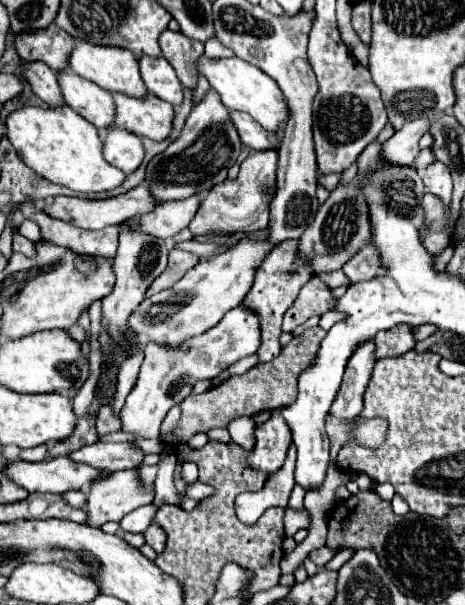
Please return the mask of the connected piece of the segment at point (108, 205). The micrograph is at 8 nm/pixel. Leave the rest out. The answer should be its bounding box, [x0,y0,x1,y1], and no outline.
[44,186,156,230]

